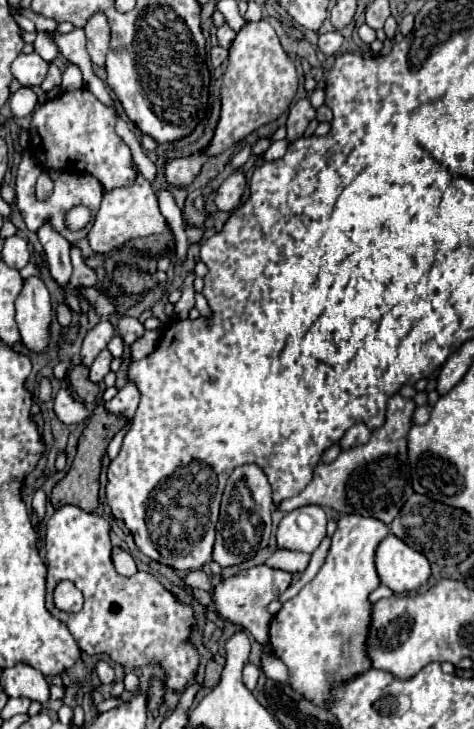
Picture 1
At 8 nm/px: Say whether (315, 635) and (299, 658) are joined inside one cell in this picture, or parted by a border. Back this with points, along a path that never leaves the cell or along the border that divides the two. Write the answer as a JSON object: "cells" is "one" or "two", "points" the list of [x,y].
{"cells":"one","points":[[311,648]]}

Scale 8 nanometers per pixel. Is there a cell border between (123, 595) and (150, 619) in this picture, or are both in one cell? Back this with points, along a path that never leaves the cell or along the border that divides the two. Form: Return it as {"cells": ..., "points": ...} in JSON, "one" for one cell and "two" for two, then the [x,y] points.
{"cells":"one","points":[[137,605]]}

